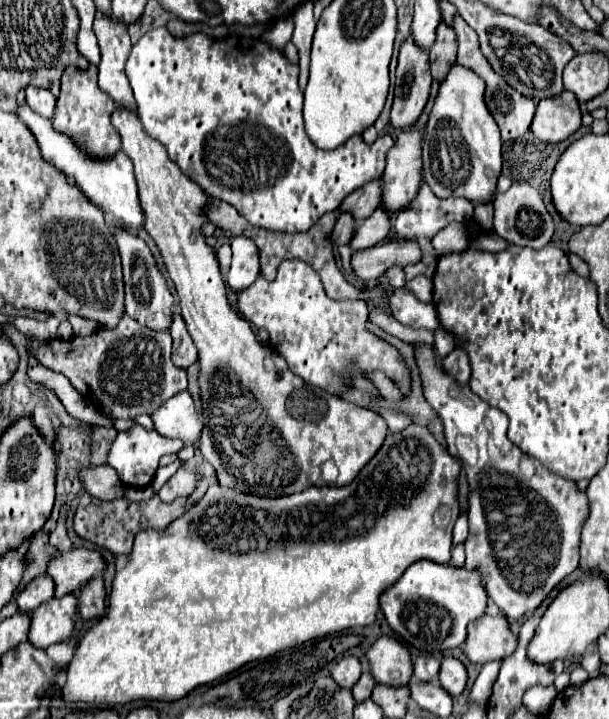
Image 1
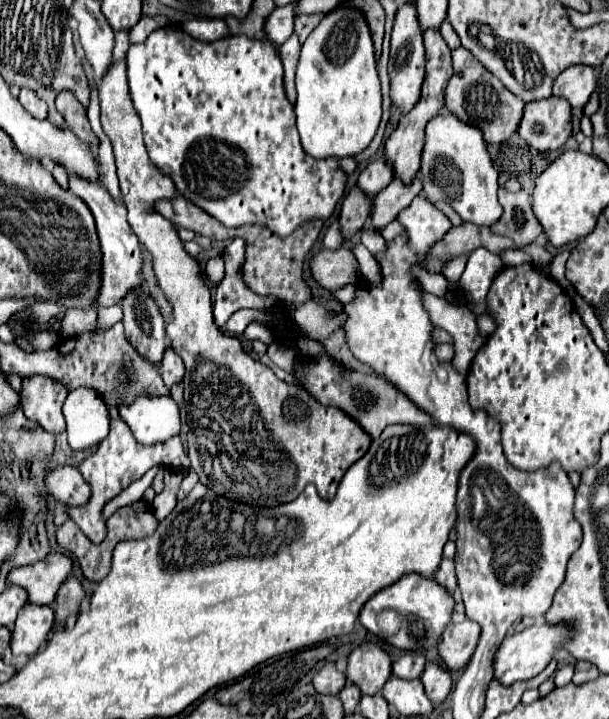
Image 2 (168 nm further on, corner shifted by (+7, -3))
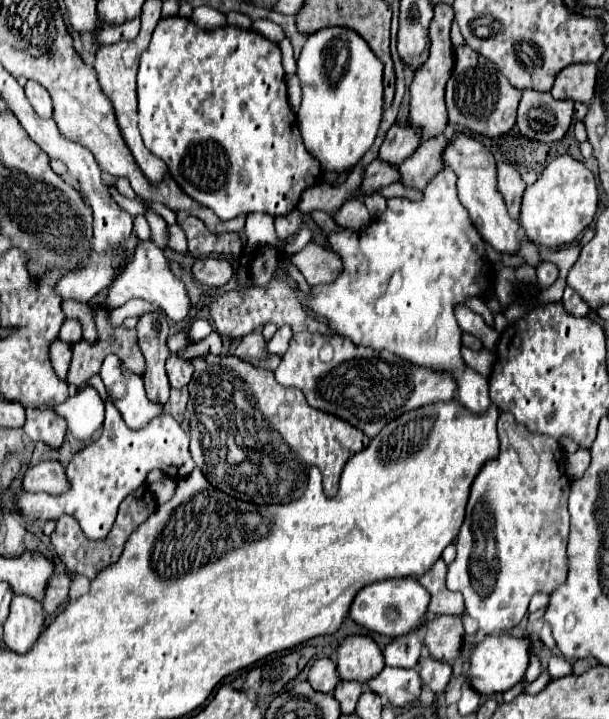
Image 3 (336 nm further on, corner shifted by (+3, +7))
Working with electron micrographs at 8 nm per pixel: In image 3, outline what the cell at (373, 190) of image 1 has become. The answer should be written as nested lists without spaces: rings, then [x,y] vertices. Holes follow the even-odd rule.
[[[395,123],[383,145],[381,145],[381,151],[379,151],[379,157],[383,161],[389,161],[393,165],[399,165],[403,159],[407,159],[421,143],[421,129],[419,127],[413,127],[409,123]]]

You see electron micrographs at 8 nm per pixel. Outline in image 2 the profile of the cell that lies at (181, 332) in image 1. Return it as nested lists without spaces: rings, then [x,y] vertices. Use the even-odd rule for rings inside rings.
[[[167,347],[165,355],[163,355],[163,361],[161,361],[161,377],[163,377],[165,385],[171,387],[173,383],[181,381],[183,373],[185,373],[183,359],[173,351],[173,347]]]

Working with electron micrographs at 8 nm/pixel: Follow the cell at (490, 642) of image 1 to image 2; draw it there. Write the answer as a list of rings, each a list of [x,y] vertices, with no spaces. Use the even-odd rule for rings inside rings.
[[[459,587],[456,588],[453,596],[455,599],[453,623],[443,631],[439,649],[441,649],[443,661],[449,669],[463,669],[463,667],[467,667],[467,663],[477,647],[481,629],[477,627],[477,623],[473,623],[467,617]]]

